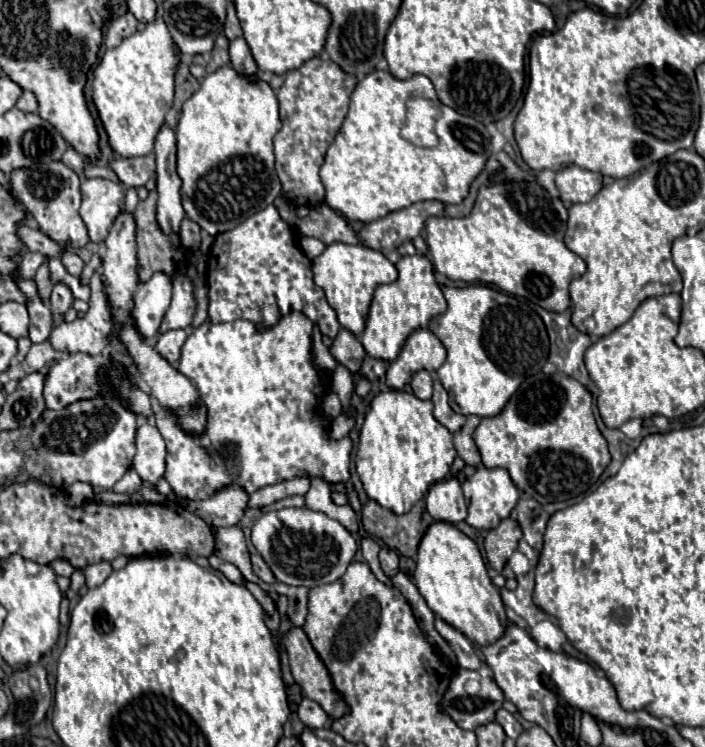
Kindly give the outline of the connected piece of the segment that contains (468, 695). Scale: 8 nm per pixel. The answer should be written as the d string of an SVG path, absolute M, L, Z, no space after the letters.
M460 668L456 676L452 678L452 686L442 698L442 708L452 716L452 720L464 728L464 730L476 730L478 726L490 724L496 718L496 712L504 706L506 698L504 692L498 688L498 684L492 678L480 676L476 670L464 670Z

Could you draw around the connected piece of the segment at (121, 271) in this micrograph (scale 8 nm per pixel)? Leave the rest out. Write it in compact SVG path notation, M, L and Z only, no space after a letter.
M120 210L118 218L114 220L112 228L110 228L110 234L108 238L104 240L106 244L106 254L104 254L104 274L106 274L106 280L108 280L108 288L106 288L106 294L108 294L108 300L112 306L116 306L116 314L114 314L114 320L124 320L124 312L128 312L128 308L132 308L132 292L136 290L138 286L138 280L136 280L136 220L134 220L134 214L126 212L126 210Z

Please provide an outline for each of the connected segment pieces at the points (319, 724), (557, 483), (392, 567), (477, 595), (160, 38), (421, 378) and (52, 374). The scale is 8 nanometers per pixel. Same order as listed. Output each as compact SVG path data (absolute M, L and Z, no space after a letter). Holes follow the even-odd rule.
M306 696L298 704L298 718L310 728L326 728L328 726L328 714L320 708L320 704L316 704L314 700L310 700Z
M562 372L524 380L498 416L480 420L474 442L486 468L506 468L518 490L540 504L586 496L610 462L608 444L592 414L590 392ZM542 464L550 470L536 470Z
M382 546L382 550L380 550L380 564L382 564L382 570L388 576L396 574L396 570L398 570L398 554L392 548Z
M438 520L428 526L420 544L414 570L414 584L430 610L444 622L460 630L474 646L496 642L508 624L498 588L486 572L486 564L474 540L454 524Z
M158 18L156 22L148 24L144 32L136 32L122 40L120 46L110 48L104 52L100 64L94 68L94 104L98 108L98 116L108 132L110 146L122 158L136 158L146 156L154 150L154 138L164 124L166 112L172 108L174 98L174 74L180 64L180 52L174 44L166 24Z
M420 370L414 374L412 382L412 392L420 398L420 400L430 400L432 398L432 376L426 370Z
M82 352L62 356L46 374L46 408L62 410L76 400L96 396L96 392L100 392L100 384L96 384L96 368L100 368L100 364L108 364L108 358Z

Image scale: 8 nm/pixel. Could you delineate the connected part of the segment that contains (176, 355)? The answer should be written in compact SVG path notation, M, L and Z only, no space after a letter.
M172 330L172 332L166 332L164 336L158 338L156 342L156 352L166 360L170 362L172 366L178 364L180 360L180 350L182 350L182 344L186 340L186 330Z

